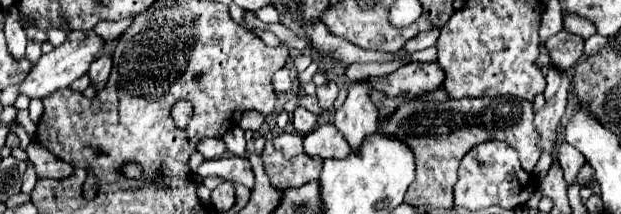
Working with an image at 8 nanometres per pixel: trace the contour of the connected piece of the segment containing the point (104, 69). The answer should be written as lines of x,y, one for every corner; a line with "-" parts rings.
101,55
99,59
95,59
91,63
91,69
89,69
89,77
91,77
91,85
101,85
107,81
109,73
111,73
111,65
113,65
113,59
111,55

